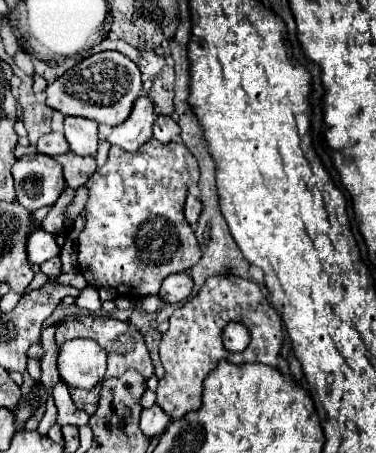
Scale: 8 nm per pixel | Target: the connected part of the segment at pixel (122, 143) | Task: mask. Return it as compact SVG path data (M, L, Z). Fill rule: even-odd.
M141 96L137 100L137 104L133 106L133 116L129 116L129 120L125 120L125 124L119 124L117 128L113 128L113 132L109 134L109 142L113 146L119 146L121 150L127 152L137 152L151 136L151 126L155 122L157 114L155 114L155 106L151 96Z

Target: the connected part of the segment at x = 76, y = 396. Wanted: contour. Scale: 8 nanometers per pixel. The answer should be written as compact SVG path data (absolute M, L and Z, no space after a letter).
M95 386L93 390L71 390L71 398L73 398L73 402L79 410L85 410L87 414L93 414L97 410L99 390L101 390L99 386Z

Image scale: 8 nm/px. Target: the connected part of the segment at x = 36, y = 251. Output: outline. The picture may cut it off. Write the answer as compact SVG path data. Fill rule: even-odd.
M39 228L37 232L33 232L33 236L29 236L29 262L41 266L43 262L59 256L61 248L55 240L53 234L45 232L43 228Z

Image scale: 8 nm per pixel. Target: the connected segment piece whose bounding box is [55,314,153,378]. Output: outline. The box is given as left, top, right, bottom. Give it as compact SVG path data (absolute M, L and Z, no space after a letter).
M69 314L65 316L59 324L57 324L57 332L55 332L55 340L61 346L65 340L69 338L91 338L97 344L101 344L101 348L107 352L107 360L109 360L109 368L107 368L107 378L113 376L121 376L127 370L137 370L141 372L145 378L153 376L153 362L149 358L149 350L145 346L143 334L133 328L129 322L121 322L115 318L105 318L105 316L79 316L79 314Z

